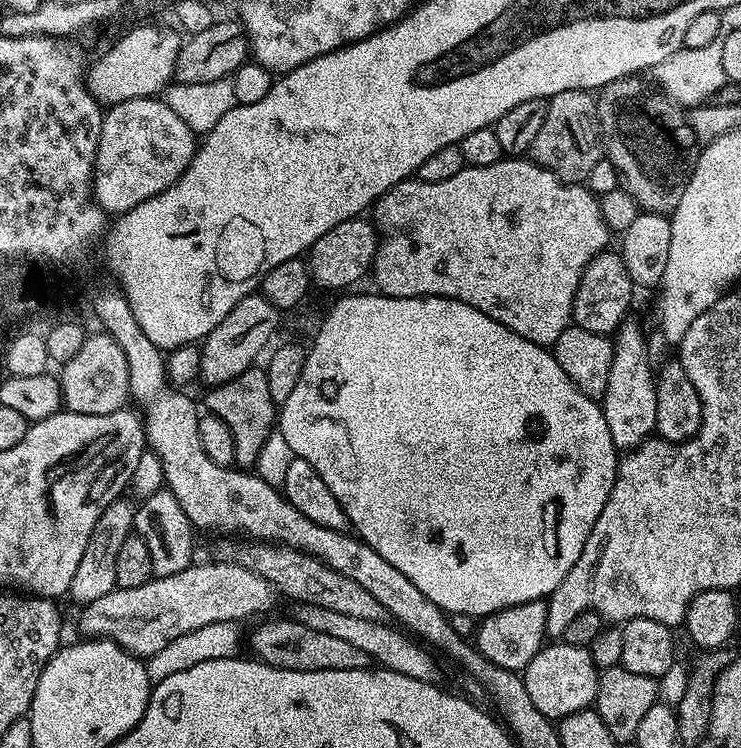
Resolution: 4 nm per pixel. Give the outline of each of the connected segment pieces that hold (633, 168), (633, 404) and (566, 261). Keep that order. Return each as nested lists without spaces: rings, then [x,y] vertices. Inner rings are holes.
[[[639,75],[624,76],[621,80],[615,80],[599,89],[596,96],[596,116],[600,120],[600,138],[604,141],[604,156],[614,166],[614,170],[620,176],[620,187],[634,202],[645,212],[658,212],[670,214],[682,202],[680,190],[680,164],[676,164],[676,156],[672,156],[672,148],[668,148],[668,140],[640,116],[640,108],[636,108],[636,100],[632,96],[640,96]]]
[[[625,319],[614,336],[612,345],[612,366],[610,378],[606,386],[606,394],[602,401],[606,426],[610,426],[610,438],[616,444],[617,449],[631,450],[643,444],[656,430],[656,376],[652,364],[648,361],[648,340],[644,332],[632,321]]]
[[[505,158],[494,162],[494,166],[466,166],[447,182],[422,182],[419,178],[403,180],[401,184],[394,186],[386,194],[382,194],[382,198],[374,205],[375,212],[374,224],[378,229],[378,243],[374,276],[376,272],[376,284],[380,287],[377,289],[383,295],[402,298],[445,296],[462,302],[466,306],[474,306],[474,310],[482,310],[482,314],[494,318],[494,322],[502,322],[502,326],[514,330],[514,334],[522,334],[522,338],[545,346],[555,344],[562,332],[572,324],[572,307],[582,274],[593,258],[609,247],[610,229],[602,218],[598,197],[584,184],[566,184],[553,172],[532,163],[528,158]]]

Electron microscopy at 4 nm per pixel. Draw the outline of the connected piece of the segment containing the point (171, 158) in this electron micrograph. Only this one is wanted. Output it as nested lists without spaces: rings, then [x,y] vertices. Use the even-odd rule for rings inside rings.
[[[136,97],[111,105],[104,113],[104,125],[96,151],[96,170],[92,173],[96,201],[109,214],[129,212],[134,206],[162,194],[162,190],[178,182],[196,156],[197,147],[197,133],[170,108],[164,98]]]

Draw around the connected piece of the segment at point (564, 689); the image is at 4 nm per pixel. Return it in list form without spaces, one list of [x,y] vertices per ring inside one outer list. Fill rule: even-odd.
[[[563,642],[545,643],[540,652],[530,658],[522,675],[530,702],[534,702],[544,717],[553,722],[564,720],[570,714],[581,712],[583,708],[592,708],[596,703],[600,672],[588,648]]]

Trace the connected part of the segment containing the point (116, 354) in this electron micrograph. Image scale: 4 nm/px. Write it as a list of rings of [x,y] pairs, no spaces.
[[[100,330],[89,335],[87,342],[78,350],[70,362],[66,362],[58,372],[62,404],[69,412],[78,414],[110,414],[129,403],[128,363],[122,346],[107,331]]]

